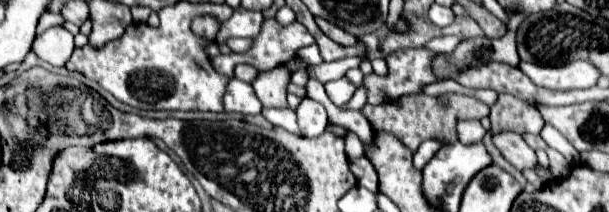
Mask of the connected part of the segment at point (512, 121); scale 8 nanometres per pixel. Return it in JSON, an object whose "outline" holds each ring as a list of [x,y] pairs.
{"outline":[[[499,94],[497,102],[491,106],[491,130],[485,134],[483,143],[487,146],[489,154],[496,161],[496,151],[498,149],[493,146],[491,136],[497,132],[517,132],[517,134],[539,134],[543,128],[543,118],[539,118],[541,114],[535,112],[535,108],[527,106],[525,102],[517,100],[515,96],[507,96],[507,94]]]}

